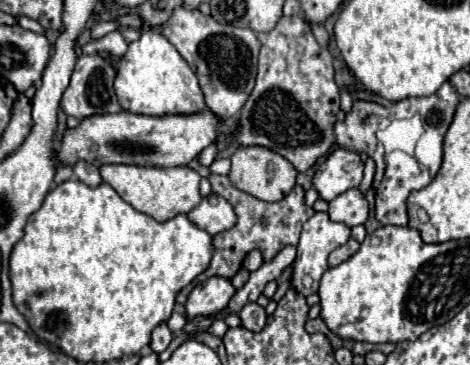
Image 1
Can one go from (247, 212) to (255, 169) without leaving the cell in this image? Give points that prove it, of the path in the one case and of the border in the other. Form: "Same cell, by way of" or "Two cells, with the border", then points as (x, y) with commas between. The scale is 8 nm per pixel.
Two cells, with the border (229, 175), (234, 187), (268, 203), (277, 203), (285, 199), (286, 195), (289, 195), (297, 185)

